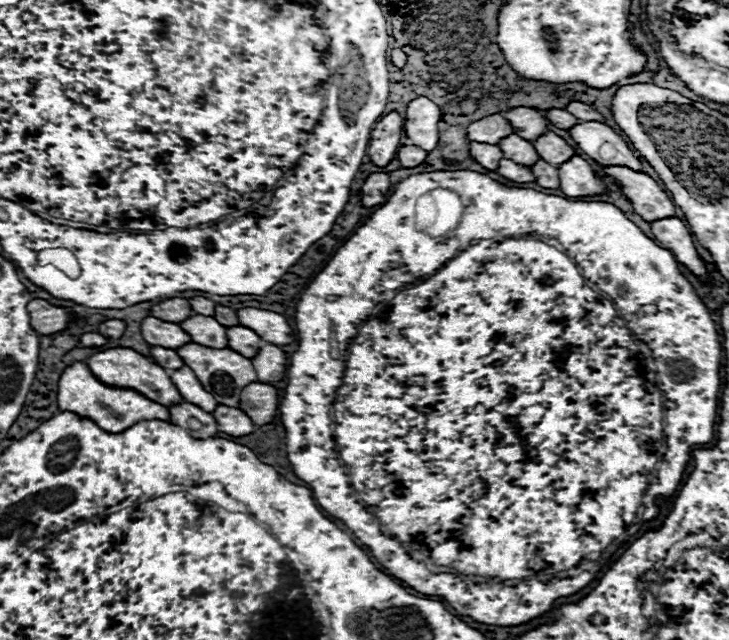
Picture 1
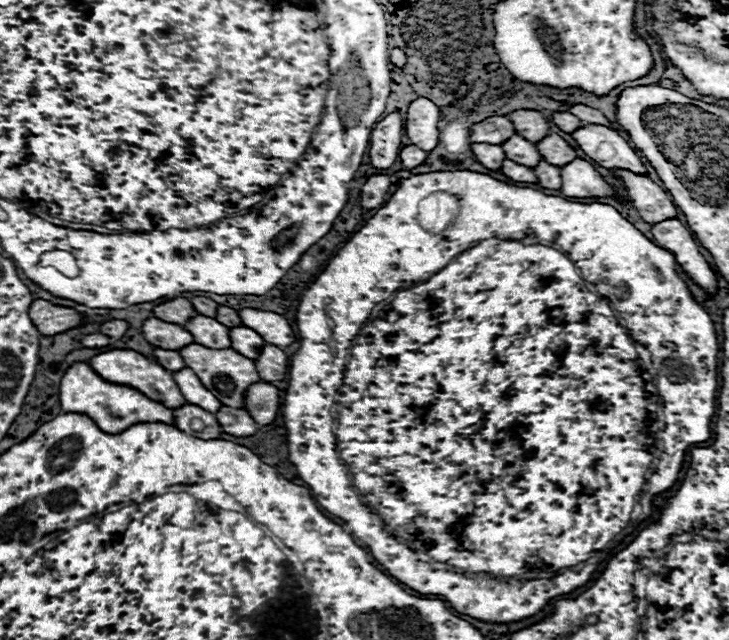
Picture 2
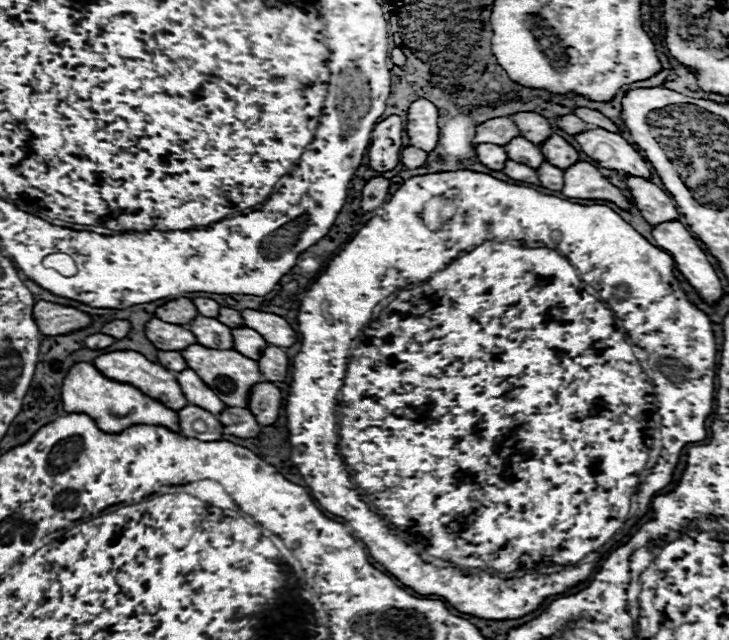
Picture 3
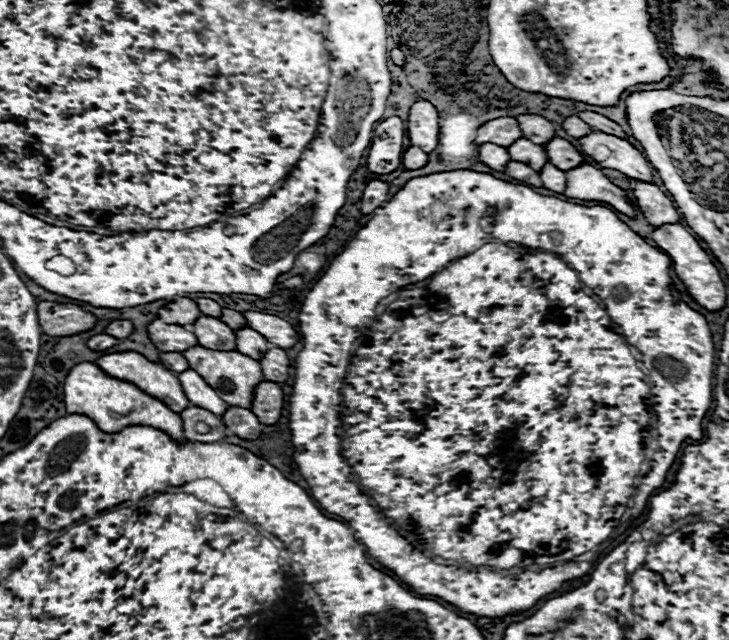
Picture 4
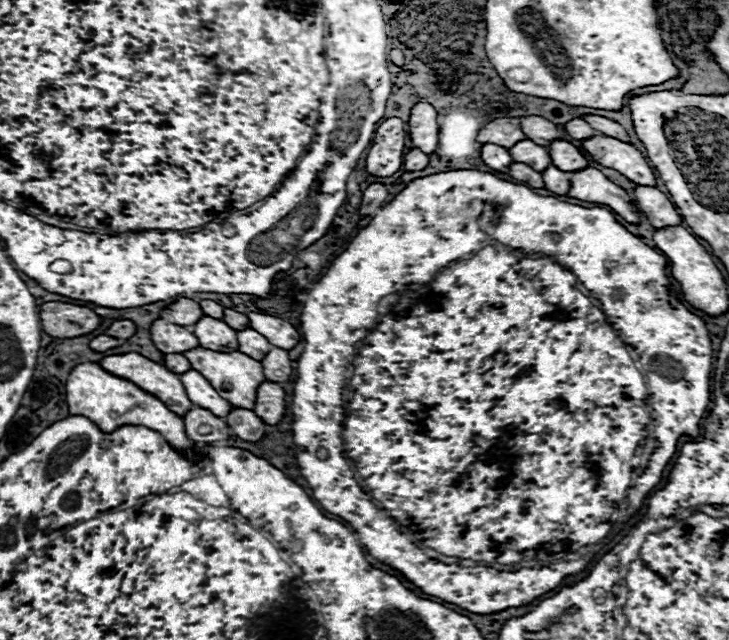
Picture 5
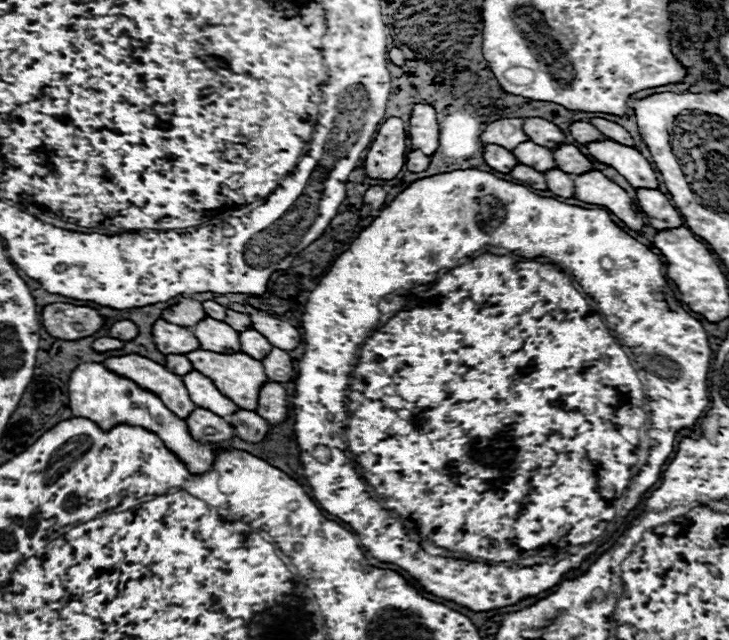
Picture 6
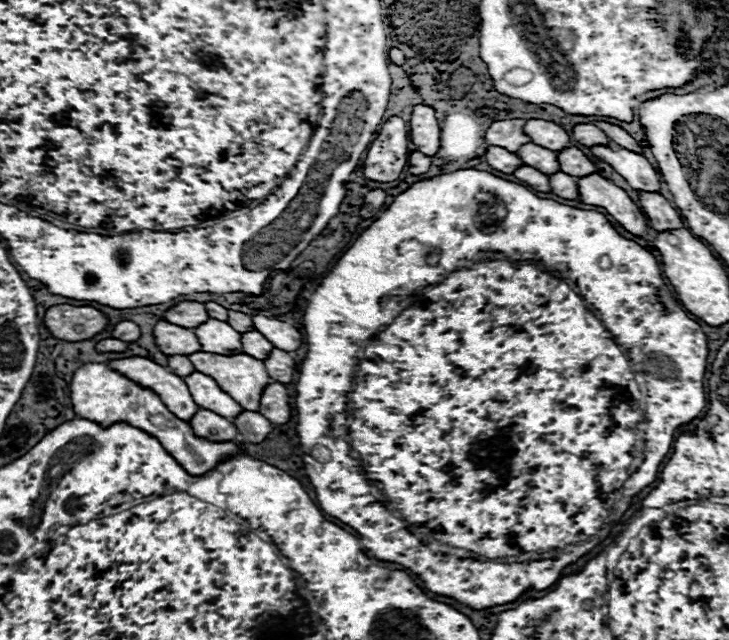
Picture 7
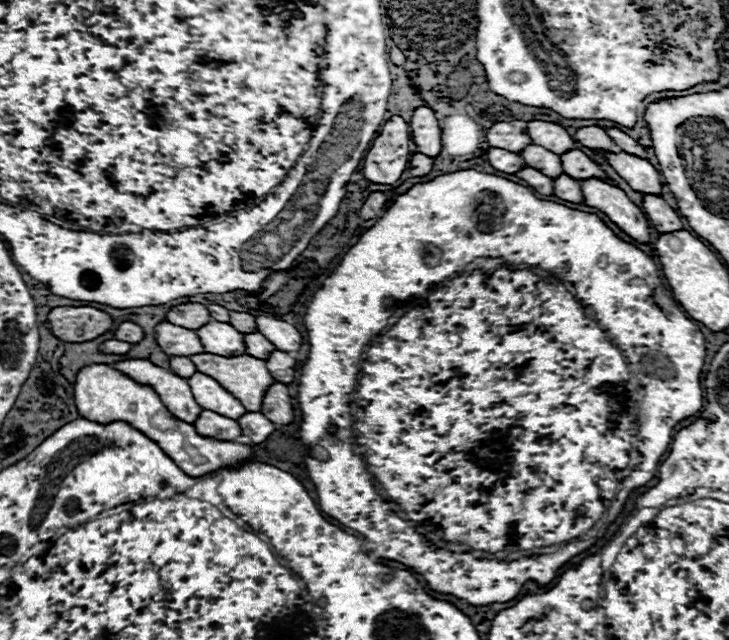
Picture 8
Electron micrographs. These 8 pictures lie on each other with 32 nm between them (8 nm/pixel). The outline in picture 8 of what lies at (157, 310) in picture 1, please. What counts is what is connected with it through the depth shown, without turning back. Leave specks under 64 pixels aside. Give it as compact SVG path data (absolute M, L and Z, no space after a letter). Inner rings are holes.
M180 304L166 314L166 320L188 330L200 330L202 326L212 322L212 316L204 304Z

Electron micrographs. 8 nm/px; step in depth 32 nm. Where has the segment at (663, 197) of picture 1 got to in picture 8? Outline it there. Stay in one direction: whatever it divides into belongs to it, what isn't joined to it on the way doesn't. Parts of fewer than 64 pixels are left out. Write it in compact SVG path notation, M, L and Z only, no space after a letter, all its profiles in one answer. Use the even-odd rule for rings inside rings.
M644 196L642 210L646 212L646 216L650 220L650 226L658 234L670 234L670 232L684 230L684 224L682 224L680 216L676 214L676 210L672 210L666 204L666 200L662 196Z

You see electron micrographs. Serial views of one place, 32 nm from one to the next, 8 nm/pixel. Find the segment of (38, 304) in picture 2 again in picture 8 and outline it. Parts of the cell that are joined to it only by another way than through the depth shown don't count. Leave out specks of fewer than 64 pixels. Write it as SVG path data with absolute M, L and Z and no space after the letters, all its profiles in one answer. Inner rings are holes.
M60 306L48 314L50 330L64 342L90 342L112 330L112 318L96 308Z

